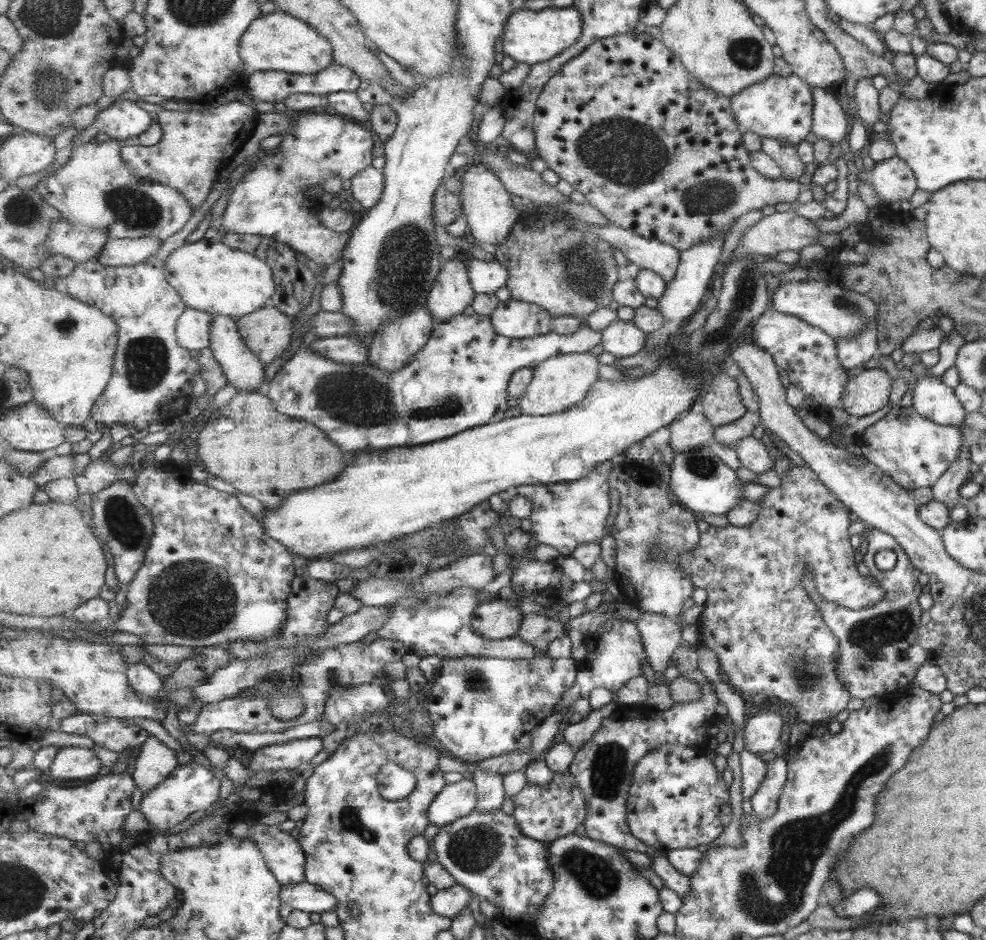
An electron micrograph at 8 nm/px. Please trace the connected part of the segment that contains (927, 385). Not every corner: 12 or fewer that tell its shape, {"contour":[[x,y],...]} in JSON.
{"contour":[[922,374],[911,385],[910,407],[938,426],[966,420],[953,389]]}

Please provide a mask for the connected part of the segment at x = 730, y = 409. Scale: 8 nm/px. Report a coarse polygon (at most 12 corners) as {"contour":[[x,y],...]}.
{"contour":[[712,380],[702,412],[715,427],[737,422],[748,410],[738,380]]}

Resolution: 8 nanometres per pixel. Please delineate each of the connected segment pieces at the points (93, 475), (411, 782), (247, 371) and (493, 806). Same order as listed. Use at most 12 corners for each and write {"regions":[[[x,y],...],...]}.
{"regions":[[[91,461],[76,476],[80,494],[111,487],[121,470],[115,463]],[[395,762],[378,781],[383,798],[407,799],[418,778]],[[213,314],[211,346],[238,393],[265,382],[266,363],[237,319]],[[476,769],[475,811],[494,813],[507,807],[504,776]]]}

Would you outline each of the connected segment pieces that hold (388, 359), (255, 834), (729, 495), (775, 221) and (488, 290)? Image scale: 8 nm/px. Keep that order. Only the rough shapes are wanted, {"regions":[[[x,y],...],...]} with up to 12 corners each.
{"regions":[[[428,307],[384,324],[370,339],[368,362],[403,370],[430,341]],[[235,818],[230,835],[263,851],[283,885],[306,881],[306,851],[278,825]],[[710,445],[676,454],[670,487],[696,513],[724,514],[743,495]],[[775,211],[744,231],[734,254],[773,257],[816,244],[813,222]],[[471,258],[470,281],[477,295],[508,286],[499,261]]]}

